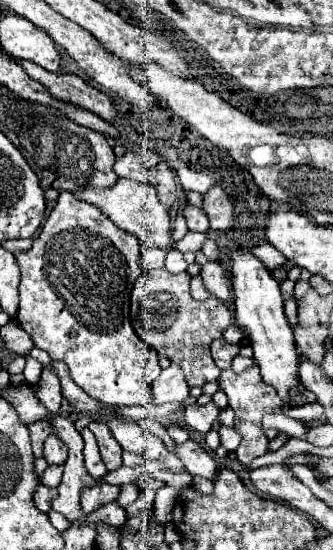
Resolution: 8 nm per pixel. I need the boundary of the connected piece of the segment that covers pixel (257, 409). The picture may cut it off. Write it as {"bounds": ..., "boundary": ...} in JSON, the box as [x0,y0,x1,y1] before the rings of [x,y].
{"bounds":[220,366,316,466],"boundary":[[[252,366],[252,368],[248,368],[248,370],[244,370],[242,374],[236,374],[236,372],[232,372],[232,370],[224,370],[222,374],[220,374],[220,390],[224,390],[226,392],[226,396],[228,396],[228,400],[230,400],[230,408],[234,410],[234,430],[238,432],[238,434],[242,434],[242,442],[240,442],[240,446],[238,446],[238,450],[236,450],[236,458],[244,464],[244,466],[248,466],[254,458],[258,458],[258,456],[262,456],[262,454],[266,454],[266,446],[268,446],[268,438],[266,438],[266,434],[264,434],[264,428],[262,428],[262,416],[266,414],[266,412],[282,412],[282,408],[284,406],[302,406],[302,404],[312,404],[312,402],[316,402],[316,396],[312,394],[312,392],[308,392],[308,390],[304,390],[302,394],[290,394],[292,398],[290,398],[290,402],[282,402],[280,400],[280,396],[276,394],[276,390],[272,388],[272,386],[268,386],[262,378],[260,378],[260,370],[258,370],[258,366]]]}

